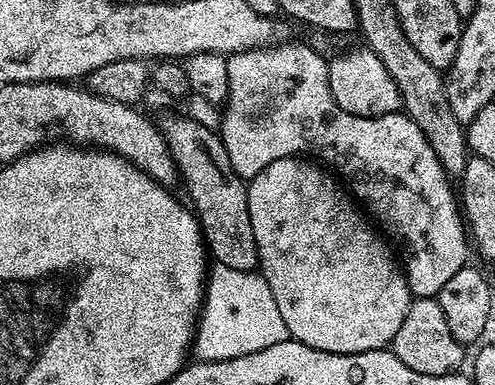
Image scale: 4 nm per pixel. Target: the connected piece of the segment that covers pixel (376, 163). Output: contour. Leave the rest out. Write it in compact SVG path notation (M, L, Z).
M276 43L274 45L268 45L266 49L246 49L244 53L233 53L227 57L228 95L225 108L222 110L222 121L217 132L219 136L223 138L225 151L229 151L229 163L233 163L233 171L237 171L239 177L250 179L256 177L261 171L265 171L265 167L269 167L269 163L277 163L277 159L285 159L286 157L294 157L296 155L310 155L312 158L320 157L320 159L315 159L322 162L324 166L334 170L345 182L346 188L353 194L354 200L358 202L372 218L375 216L376 219L379 220L380 226L378 225L378 228L382 230L392 242L394 242L393 240L399 241L400 250L398 249L398 252L401 254L401 268L403 272L407 274L407 286L411 288L412 294L414 294L415 297L438 298L441 287L445 287L445 283L449 283L449 279L453 279L453 275L457 275L457 271L461 271L464 265L468 264L467 241L469 245L469 233L465 228L465 217L461 212L461 205L457 200L456 190L455 193L451 190L452 182L449 180L447 172L441 167L437 155L433 153L433 147L429 147L429 139L425 139L421 127L417 127L417 123L413 123L413 119L402 111L390 113L389 115L381 115L380 117L358 117L349 111L345 111L341 107L337 107L337 103L333 99L333 91L329 87L329 71L327 70L329 64L328 58L326 56L323 58L317 50L310 49L307 45L283 44L284 43Z

